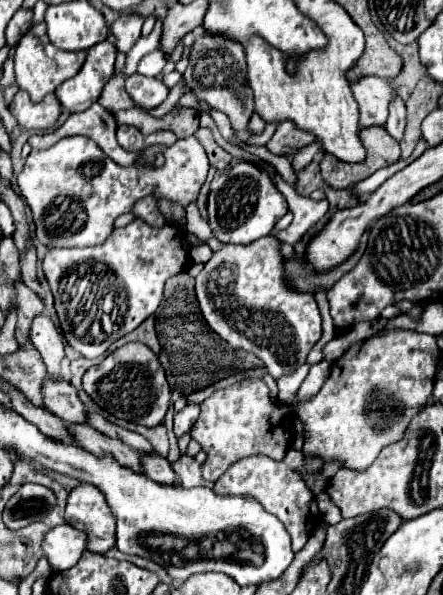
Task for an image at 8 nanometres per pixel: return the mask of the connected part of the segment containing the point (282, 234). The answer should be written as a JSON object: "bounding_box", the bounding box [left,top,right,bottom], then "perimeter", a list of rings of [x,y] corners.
{"bounding_box":[272,170,328,244],"perimeter":[[[274,170],[272,172],[272,182],[276,184],[276,188],[282,192],[282,196],[286,198],[288,206],[290,206],[290,212],[294,214],[294,220],[292,224],[286,228],[286,230],[280,230],[280,232],[272,232],[272,236],[280,242],[288,242],[288,244],[294,244],[302,238],[302,234],[312,226],[316,224],[326,212],[328,212],[328,202],[322,200],[322,202],[314,202],[310,198],[304,198],[300,196],[288,182],[282,180],[282,176]]]}

